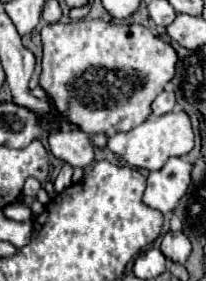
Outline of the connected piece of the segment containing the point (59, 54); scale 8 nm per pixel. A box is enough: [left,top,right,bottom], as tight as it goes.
[40,19,178,137]

